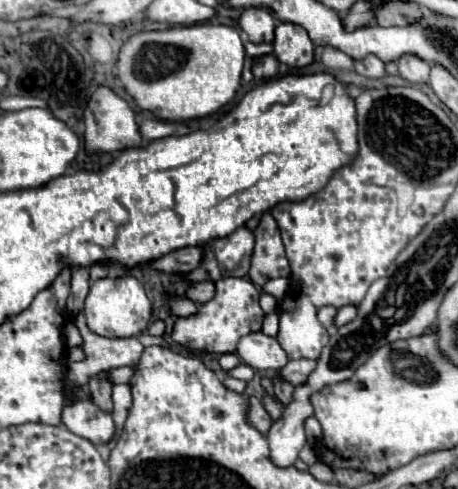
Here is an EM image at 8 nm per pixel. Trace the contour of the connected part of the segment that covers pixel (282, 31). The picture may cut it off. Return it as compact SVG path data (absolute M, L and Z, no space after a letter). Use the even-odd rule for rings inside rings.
M279 23L273 41L275 57L291 69L301 69L313 63L313 43L303 27L293 23Z

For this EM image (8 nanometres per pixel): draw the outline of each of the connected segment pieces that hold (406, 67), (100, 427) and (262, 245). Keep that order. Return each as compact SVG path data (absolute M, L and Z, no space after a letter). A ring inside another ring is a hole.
M403 55L397 61L399 67L399 75L403 79L407 79L409 83L417 85L417 83L429 83L429 73L431 73L431 65L417 59L415 55Z
M75 389L75 397L77 401L73 405L63 407L63 423L67 429L93 443L107 443L115 433L111 415L97 411L89 399L89 393L83 389Z
M265 213L261 217L259 227L255 229L255 251L251 259L249 277L253 283L265 285L269 279L289 275L291 271L281 243L281 235L277 231L277 223L269 213Z

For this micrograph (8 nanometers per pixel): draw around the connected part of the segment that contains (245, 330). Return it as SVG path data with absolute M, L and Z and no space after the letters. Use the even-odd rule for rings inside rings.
M223 277L215 283L215 297L201 305L201 311L193 315L193 319L177 319L173 325L173 341L197 351L207 353L235 353L237 341L249 333L261 331L263 325L263 309L259 307L259 289L249 279L239 277Z

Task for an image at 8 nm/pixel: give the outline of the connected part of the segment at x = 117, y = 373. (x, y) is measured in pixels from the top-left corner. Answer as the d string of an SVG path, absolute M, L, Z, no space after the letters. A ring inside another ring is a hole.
M119 367L119 369L111 369L107 371L107 377L109 377L109 383L127 383L133 375L133 369L129 367Z

